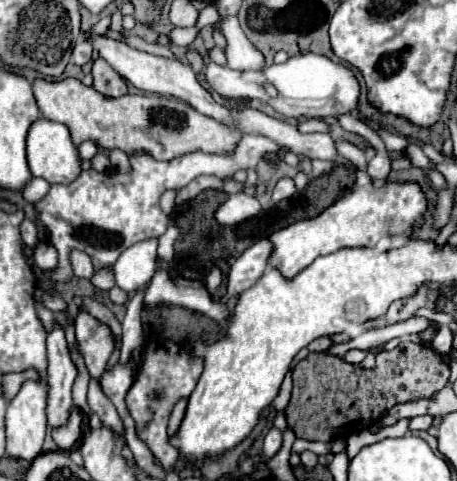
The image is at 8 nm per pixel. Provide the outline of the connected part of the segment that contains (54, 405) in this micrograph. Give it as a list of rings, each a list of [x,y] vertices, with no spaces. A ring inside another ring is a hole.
[[[55,326],[53,332],[47,334],[47,382],[49,382],[49,402],[47,402],[47,420],[51,428],[57,428],[67,422],[71,400],[71,386],[75,382],[77,370],[69,358],[69,348],[65,340],[65,332]]]

